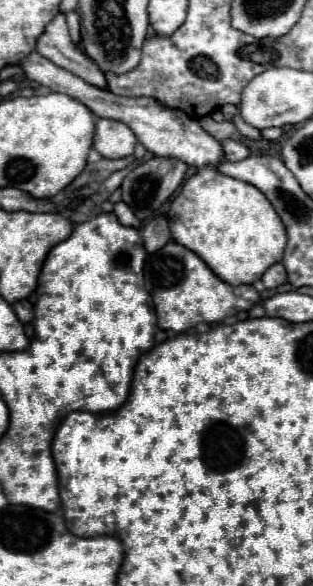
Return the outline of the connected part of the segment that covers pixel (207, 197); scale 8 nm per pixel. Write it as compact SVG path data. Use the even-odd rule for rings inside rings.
M205 166L191 176L171 202L169 228L175 242L195 250L211 270L231 286L261 280L267 266L283 258L287 234L271 202L253 184Z

